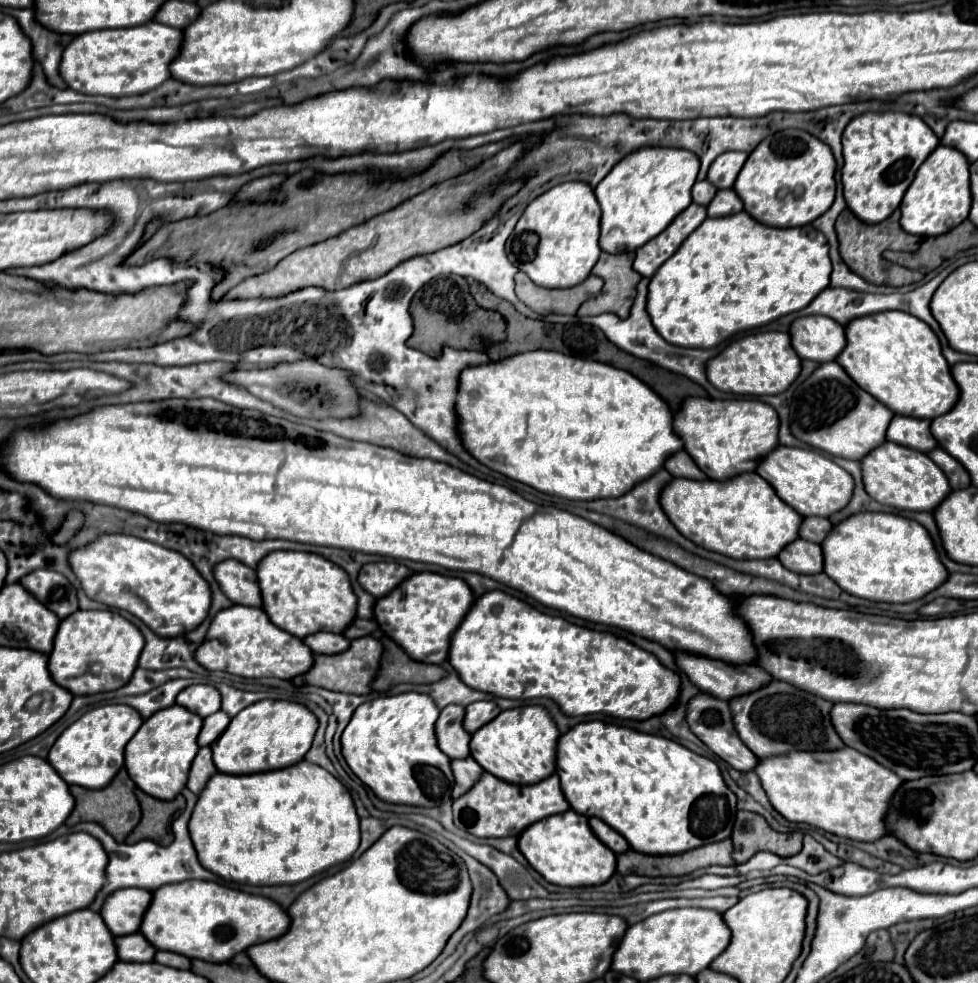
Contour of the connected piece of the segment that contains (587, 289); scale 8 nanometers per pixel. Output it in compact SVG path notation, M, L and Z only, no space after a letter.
M517 272L515 276L517 298L537 314L575 314L577 308L601 288L603 280L597 276L589 276L585 282L577 284L577 288L565 290L537 288L523 272Z

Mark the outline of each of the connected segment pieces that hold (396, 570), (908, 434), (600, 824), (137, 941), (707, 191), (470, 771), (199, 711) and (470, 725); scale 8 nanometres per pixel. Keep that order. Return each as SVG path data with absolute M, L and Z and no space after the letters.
M373 562L365 564L359 570L359 584L375 598L385 596L391 592L401 580L405 580L411 574L409 568L397 562Z
M895 416L889 424L889 442L919 450L919 452L931 452L937 448L937 440L931 434L931 422L929 420L913 420L905 416Z
M589 818L589 826L593 828L593 832L597 834L597 838L605 844L605 846L609 846L613 852L625 852L625 850L629 850L629 844L627 844L627 840L619 834L619 832L615 832L611 826L607 826L603 820L597 820L597 818Z
M129 934L129 936L119 936L117 940L117 954L119 960L129 960L129 962L151 962L155 958L155 946L141 934Z
M707 180L697 182L693 186L693 202L699 206L707 206L715 194L717 194L717 188L713 188L713 184L709 184Z
M461 758L461 760L451 760L451 770L455 776L455 786L453 786L453 798L459 798L461 794L465 794L481 776L483 768L471 758Z
M193 684L177 696L177 704L185 706L187 710L195 712L201 718L207 718L221 710L221 694L213 686Z
M481 700L481 702L473 702L473 704L465 706L465 730L469 734L477 732L481 726L485 726L495 716L499 716L499 712L501 712L501 708L489 700Z

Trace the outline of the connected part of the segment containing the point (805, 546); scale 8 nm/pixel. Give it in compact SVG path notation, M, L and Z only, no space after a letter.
M795 540L779 556L781 564L797 574L819 574L823 572L823 550L819 544L807 540Z

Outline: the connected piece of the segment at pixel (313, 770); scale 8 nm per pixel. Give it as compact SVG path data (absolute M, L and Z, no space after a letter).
M307 760L283 770L249 776L215 772L195 804L189 820L189 832L203 868L227 882L253 886L303 882L329 870L331 866L351 860L359 848L359 816L349 790L327 770Z

